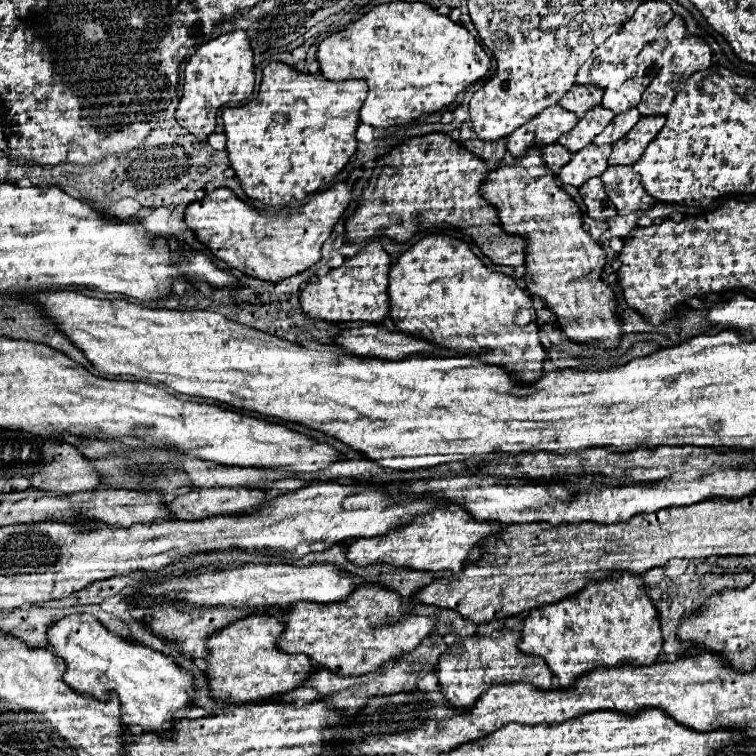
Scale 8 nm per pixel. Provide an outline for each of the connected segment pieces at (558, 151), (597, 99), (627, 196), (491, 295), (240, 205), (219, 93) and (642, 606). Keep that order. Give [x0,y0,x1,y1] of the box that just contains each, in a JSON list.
[[541,143,571,175],[559,85,603,119],[601,167,655,215],[389,235,545,385],[185,183,351,283],[177,31,255,141],[519,571,663,687]]

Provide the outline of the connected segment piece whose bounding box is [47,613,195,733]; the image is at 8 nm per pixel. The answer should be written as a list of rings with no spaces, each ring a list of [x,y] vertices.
[[[67,615],[53,621],[47,631],[47,643],[53,655],[65,663],[63,681],[73,687],[75,693],[101,701],[107,701],[109,693],[117,695],[121,703],[121,723],[125,727],[165,733],[169,723],[175,723],[173,713],[191,705],[195,695],[193,677],[175,665],[171,657],[111,633],[93,615]]]

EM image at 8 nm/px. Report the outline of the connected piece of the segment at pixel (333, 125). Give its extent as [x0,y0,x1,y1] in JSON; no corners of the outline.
[223,61,365,207]

